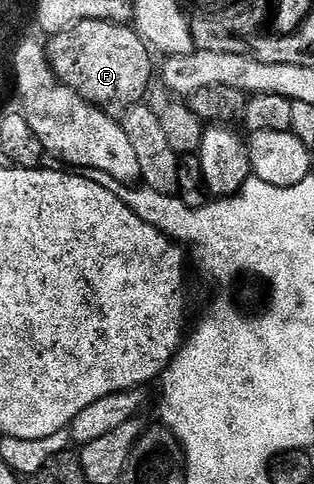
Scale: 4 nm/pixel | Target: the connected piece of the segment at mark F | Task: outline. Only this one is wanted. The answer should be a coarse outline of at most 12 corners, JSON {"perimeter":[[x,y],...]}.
{"perimeter":[[85,20],[48,44],[50,69],[125,117],[155,79],[133,27]]}

